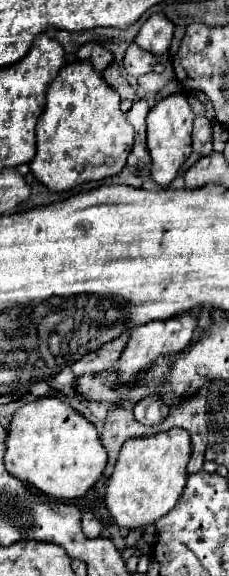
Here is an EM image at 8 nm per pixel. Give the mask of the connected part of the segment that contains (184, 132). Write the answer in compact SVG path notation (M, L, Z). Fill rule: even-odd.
M183 92L169 94L161 98L147 114L147 148L153 158L153 180L161 186L167 186L175 176L181 164L191 154L191 130L195 114Z

